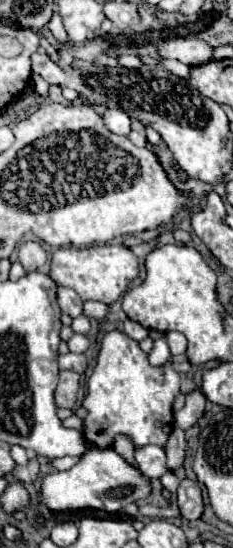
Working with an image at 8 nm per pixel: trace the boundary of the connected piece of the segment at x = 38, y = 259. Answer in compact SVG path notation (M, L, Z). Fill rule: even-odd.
M23 242L19 246L17 260L23 264L25 272L35 272L35 270L39 270L47 262L47 254L45 254L45 250L37 242Z

